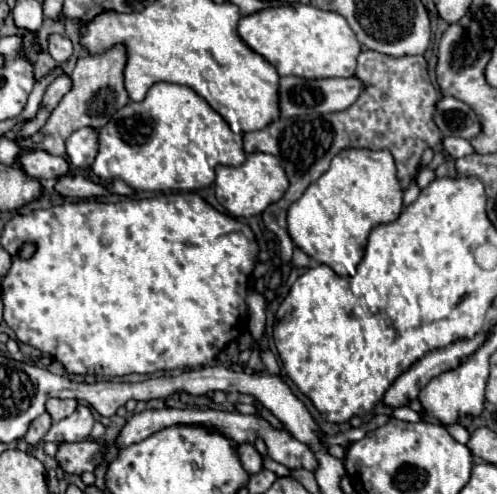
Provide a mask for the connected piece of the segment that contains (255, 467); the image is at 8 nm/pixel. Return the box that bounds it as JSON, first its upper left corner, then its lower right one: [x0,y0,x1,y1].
[237,444,263,474]

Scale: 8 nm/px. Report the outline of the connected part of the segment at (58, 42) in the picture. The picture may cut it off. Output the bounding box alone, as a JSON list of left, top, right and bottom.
[49,36,73,64]

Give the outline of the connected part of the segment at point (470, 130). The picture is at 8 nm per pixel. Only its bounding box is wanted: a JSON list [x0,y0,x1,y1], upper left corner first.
[433,96,481,140]

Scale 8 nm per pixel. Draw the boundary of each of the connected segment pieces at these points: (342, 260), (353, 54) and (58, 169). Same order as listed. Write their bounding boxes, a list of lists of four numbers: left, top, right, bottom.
[[287,148,403,278],[237,4,361,78],[19,150,69,180]]

